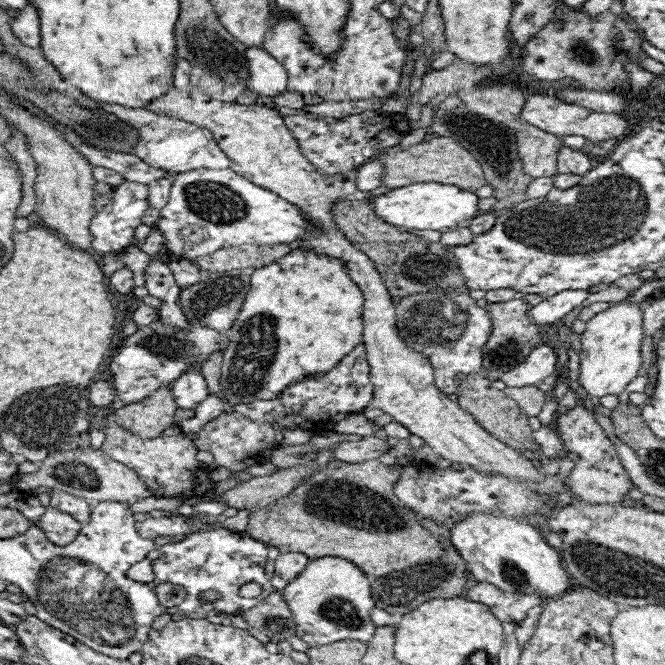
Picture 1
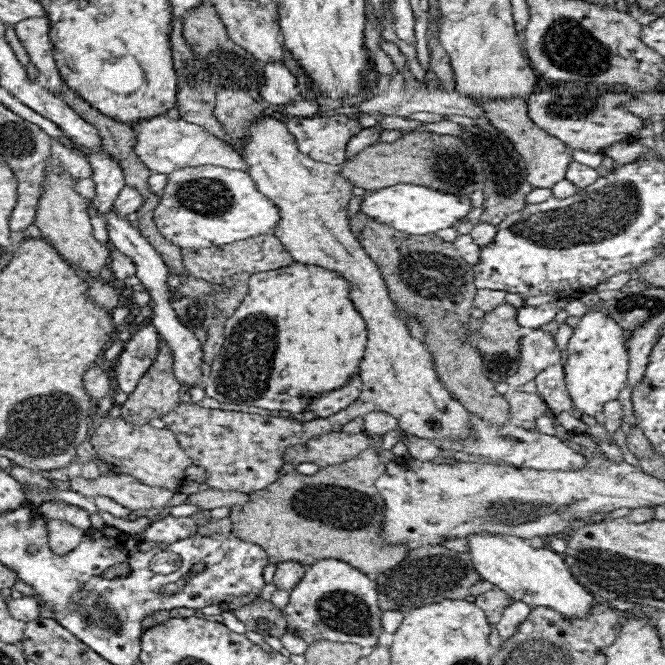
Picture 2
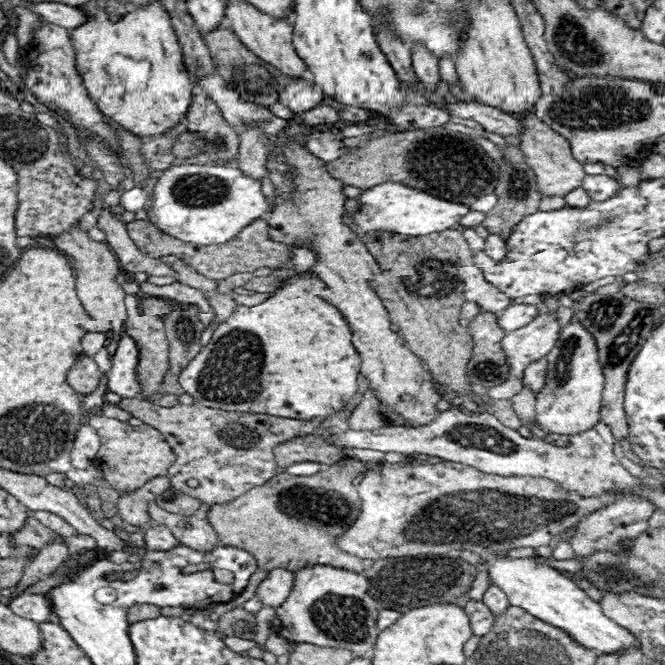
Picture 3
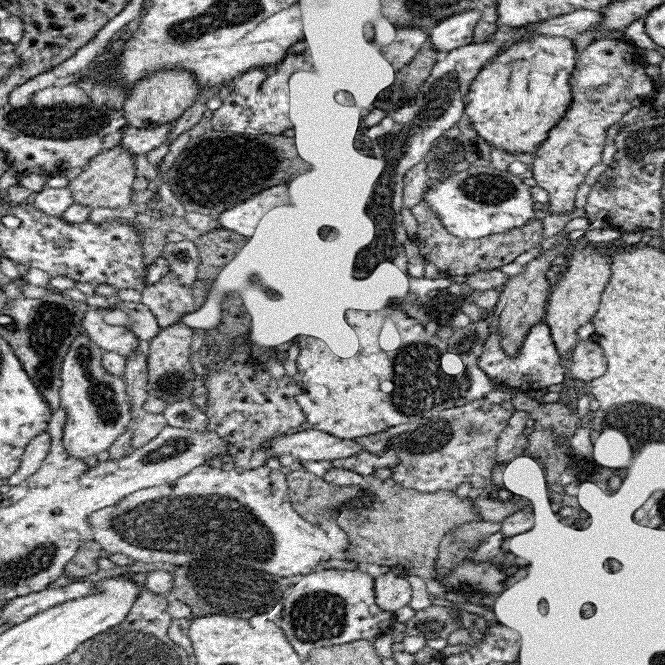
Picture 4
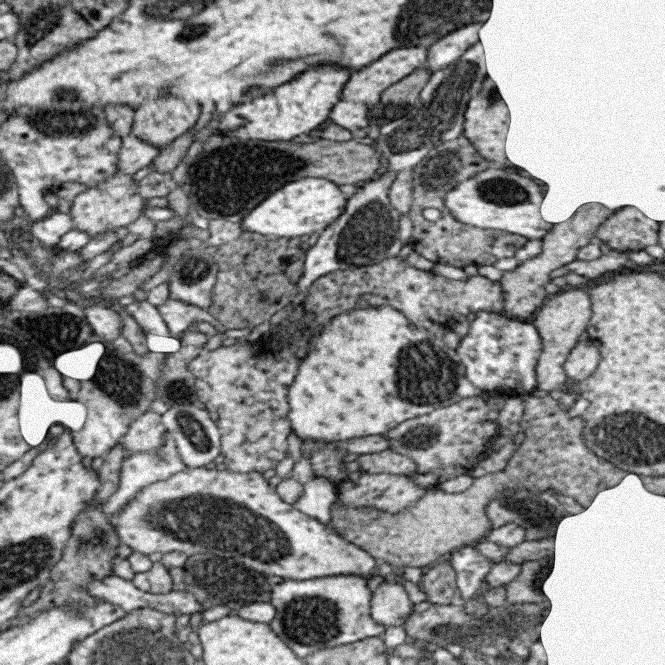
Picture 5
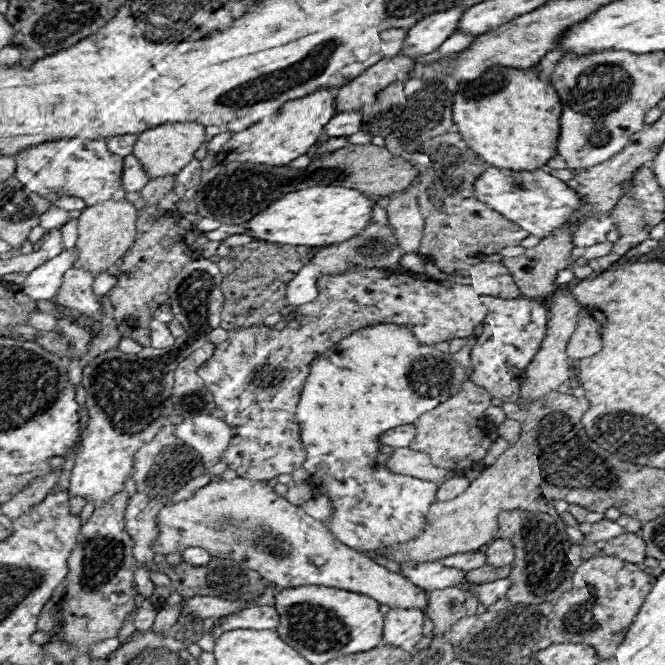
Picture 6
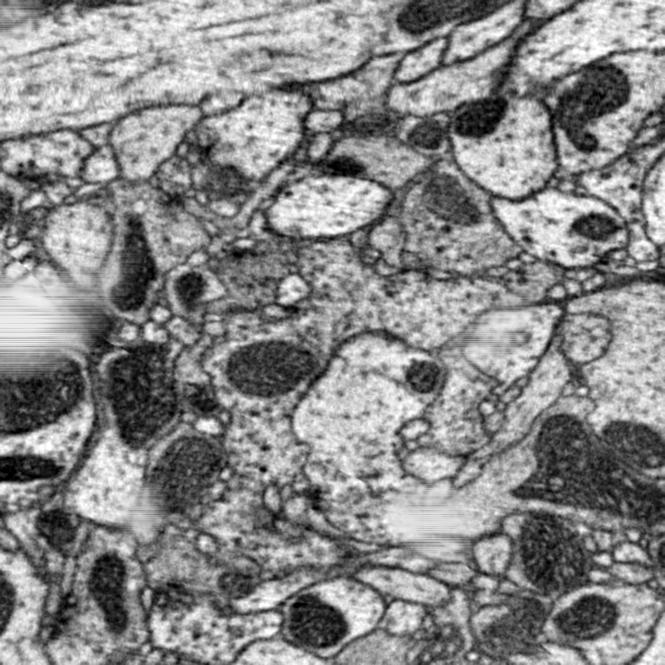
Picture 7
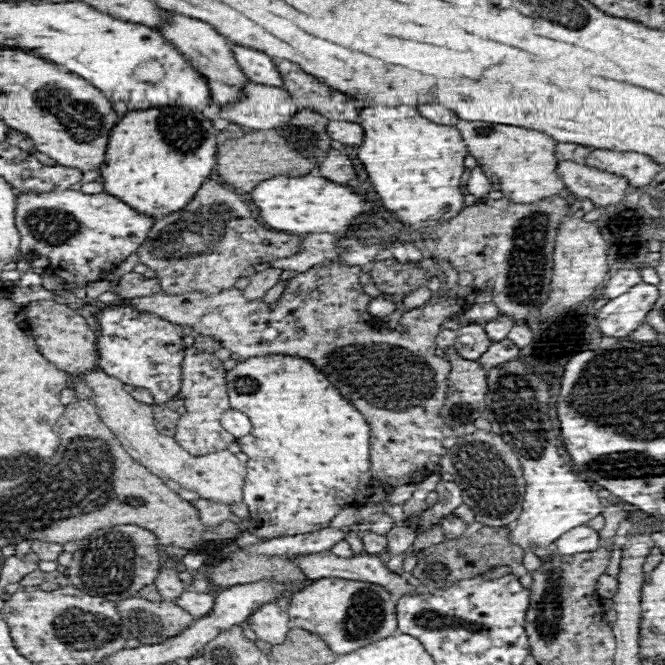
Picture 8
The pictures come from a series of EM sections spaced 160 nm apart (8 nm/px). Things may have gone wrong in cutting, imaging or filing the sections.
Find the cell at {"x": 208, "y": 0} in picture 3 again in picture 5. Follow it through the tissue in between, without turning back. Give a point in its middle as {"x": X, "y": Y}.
{"x": 444, "y": 52}

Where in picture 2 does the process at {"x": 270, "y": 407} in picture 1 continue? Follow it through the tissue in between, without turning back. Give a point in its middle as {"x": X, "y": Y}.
{"x": 326, "y": 405}

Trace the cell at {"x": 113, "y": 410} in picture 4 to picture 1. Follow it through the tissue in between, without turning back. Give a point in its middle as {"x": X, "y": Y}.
{"x": 611, "y": 347}

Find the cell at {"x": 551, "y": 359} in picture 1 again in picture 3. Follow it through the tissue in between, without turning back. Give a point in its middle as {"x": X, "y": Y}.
{"x": 535, "y": 340}

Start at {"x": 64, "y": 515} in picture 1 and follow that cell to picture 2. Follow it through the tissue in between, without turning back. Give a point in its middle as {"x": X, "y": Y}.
{"x": 63, "y": 537}

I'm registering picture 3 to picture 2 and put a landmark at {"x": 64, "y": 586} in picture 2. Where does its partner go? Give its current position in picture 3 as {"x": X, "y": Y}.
{"x": 55, "y": 587}

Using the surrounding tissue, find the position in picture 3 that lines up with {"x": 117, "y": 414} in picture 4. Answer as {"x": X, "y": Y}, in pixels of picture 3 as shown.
{"x": 534, "y": 405}

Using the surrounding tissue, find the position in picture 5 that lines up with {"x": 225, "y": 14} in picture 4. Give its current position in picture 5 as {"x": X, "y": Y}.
{"x": 232, "y": 15}

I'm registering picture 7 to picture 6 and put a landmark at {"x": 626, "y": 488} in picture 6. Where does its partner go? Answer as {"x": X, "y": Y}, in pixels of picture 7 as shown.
{"x": 632, "y": 497}

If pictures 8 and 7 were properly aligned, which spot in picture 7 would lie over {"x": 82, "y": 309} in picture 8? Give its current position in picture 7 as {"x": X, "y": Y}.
{"x": 576, "y": 304}

